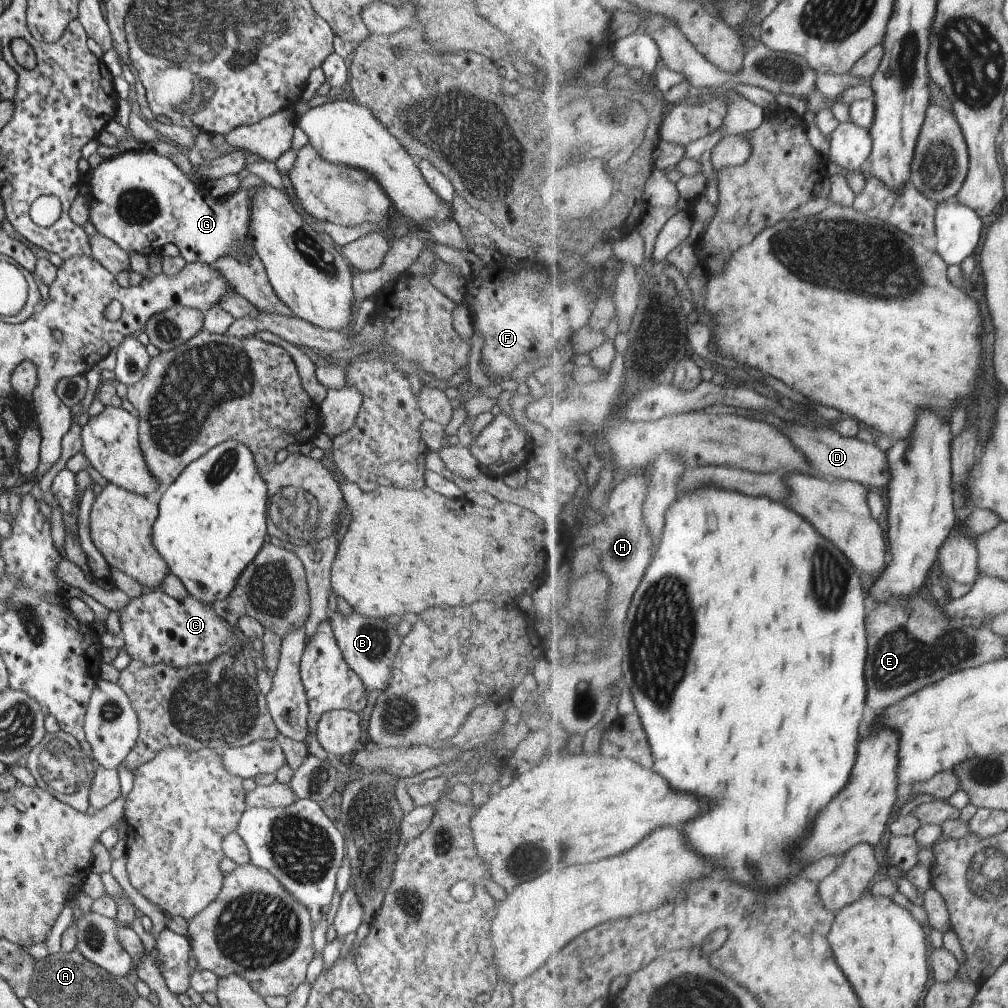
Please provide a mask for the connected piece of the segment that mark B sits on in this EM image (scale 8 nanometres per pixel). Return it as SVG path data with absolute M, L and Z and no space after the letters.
M337 611L329 613L328 620L341 656L347 668L357 676L357 680L361 680L361 688L365 690L365 694L373 690L380 690L380 692L385 690L389 684L389 674L401 642L396 628L391 626L387 619L366 618L353 611L347 616Z

